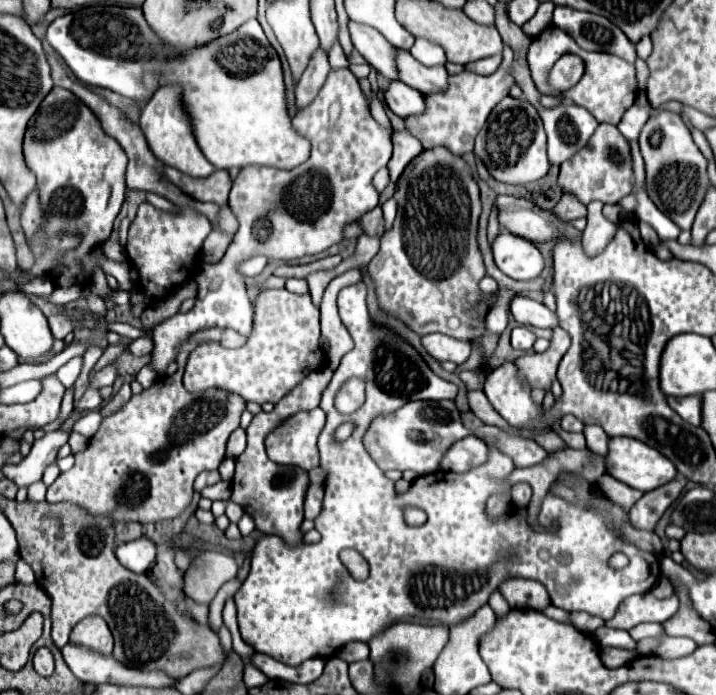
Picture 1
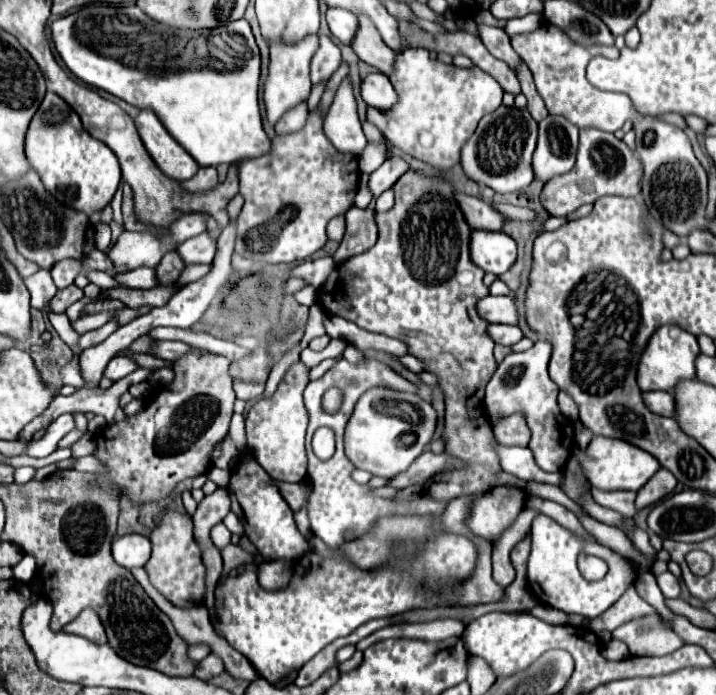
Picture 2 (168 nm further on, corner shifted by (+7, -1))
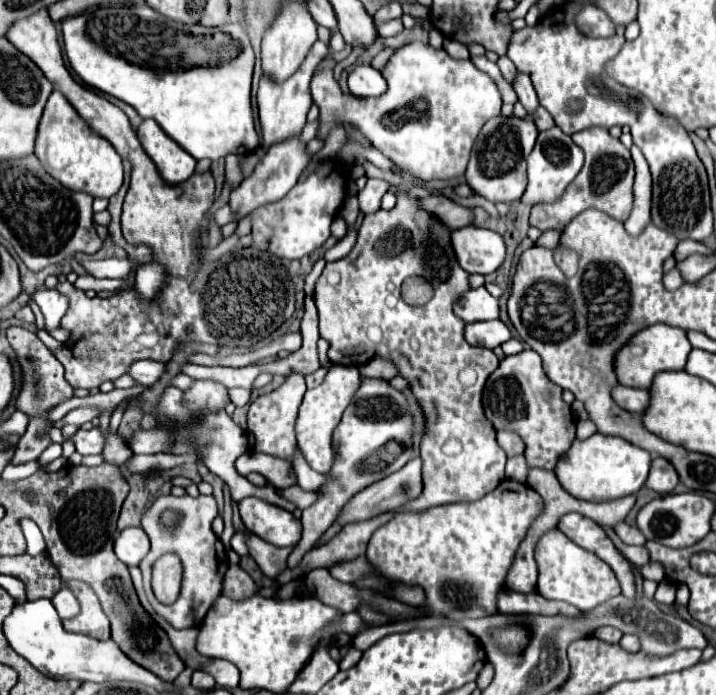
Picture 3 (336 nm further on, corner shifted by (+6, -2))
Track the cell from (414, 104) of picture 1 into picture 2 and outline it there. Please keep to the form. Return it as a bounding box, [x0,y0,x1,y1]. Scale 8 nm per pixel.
[362,73,398,111]

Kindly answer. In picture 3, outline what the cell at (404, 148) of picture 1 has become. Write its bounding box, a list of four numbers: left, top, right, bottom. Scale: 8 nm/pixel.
[357,178,389,214]

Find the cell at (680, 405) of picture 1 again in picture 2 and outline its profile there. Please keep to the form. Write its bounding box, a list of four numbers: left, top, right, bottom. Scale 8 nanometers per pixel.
[644,391,676,417]

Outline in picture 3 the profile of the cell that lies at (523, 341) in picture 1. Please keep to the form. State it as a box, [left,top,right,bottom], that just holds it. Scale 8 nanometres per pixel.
[465,320,511,350]

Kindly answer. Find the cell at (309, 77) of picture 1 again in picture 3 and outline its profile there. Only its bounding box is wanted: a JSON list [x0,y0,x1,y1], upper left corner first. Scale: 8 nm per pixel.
[231,136,309,218]

